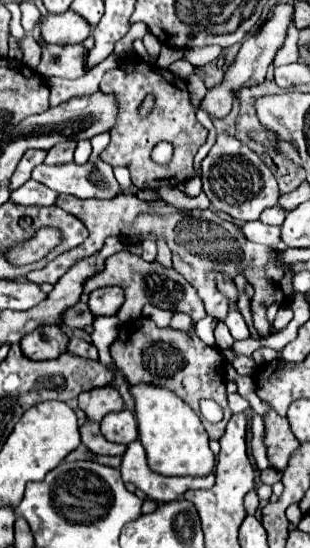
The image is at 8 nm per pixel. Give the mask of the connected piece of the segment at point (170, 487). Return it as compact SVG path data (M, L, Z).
M139 439L127 447L119 469L123 481L133 483L157 503L175 501L189 489L211 489L215 481L213 473L205 477L165 477L151 471L147 465L147 453Z

